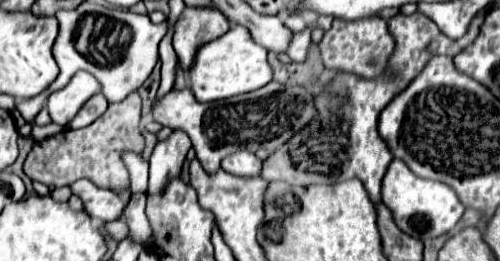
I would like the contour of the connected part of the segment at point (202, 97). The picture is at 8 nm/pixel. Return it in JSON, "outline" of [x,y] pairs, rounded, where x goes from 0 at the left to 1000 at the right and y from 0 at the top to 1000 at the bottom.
{"outline":[[[468,96],[440,149],[420,157],[416,172],[404,172],[404,188],[396,188],[392,241],[380,272],[380,333],[394,387],[418,395],[512,349],[540,318],[544,287],[548,280],[536,241],[536,195],[500,142],[496,111]]]}

